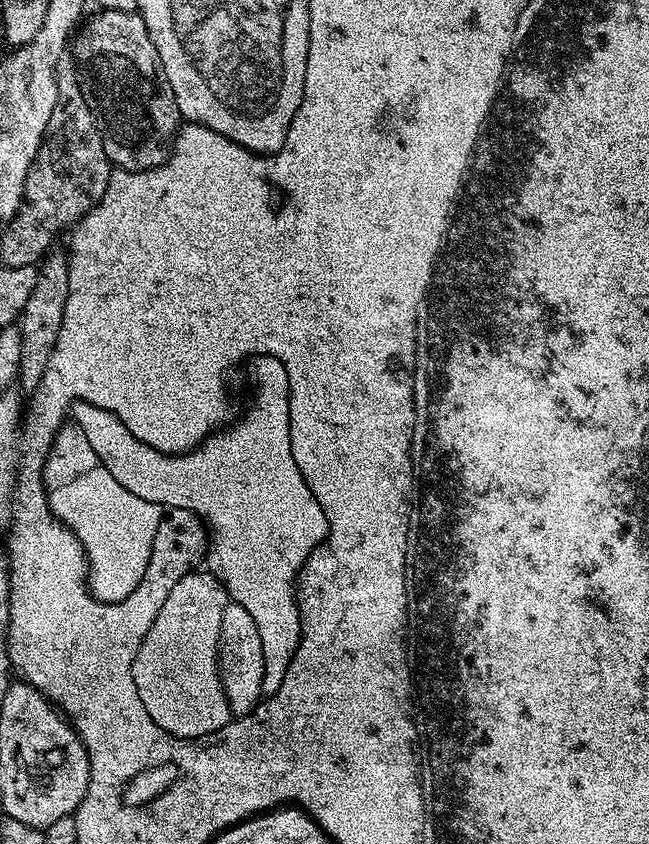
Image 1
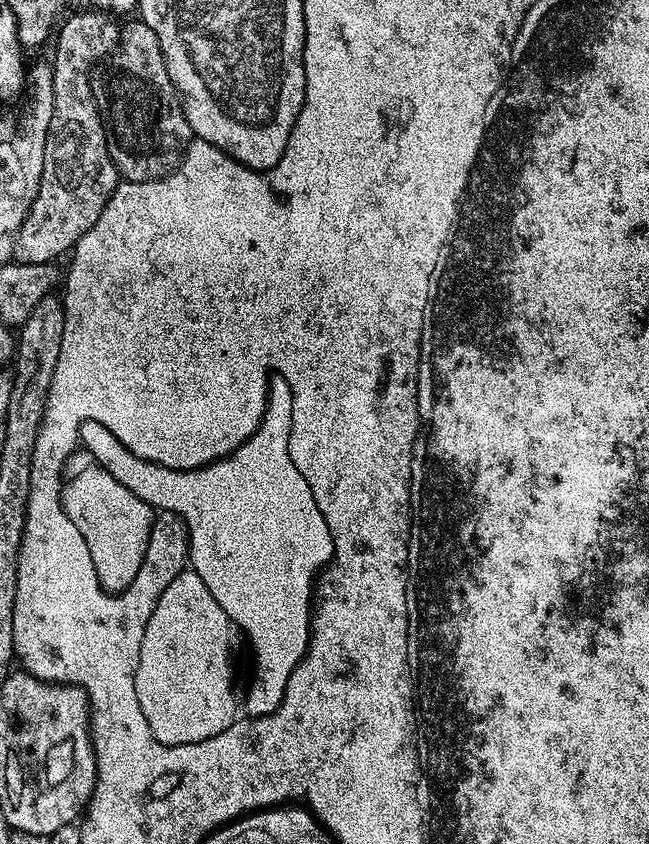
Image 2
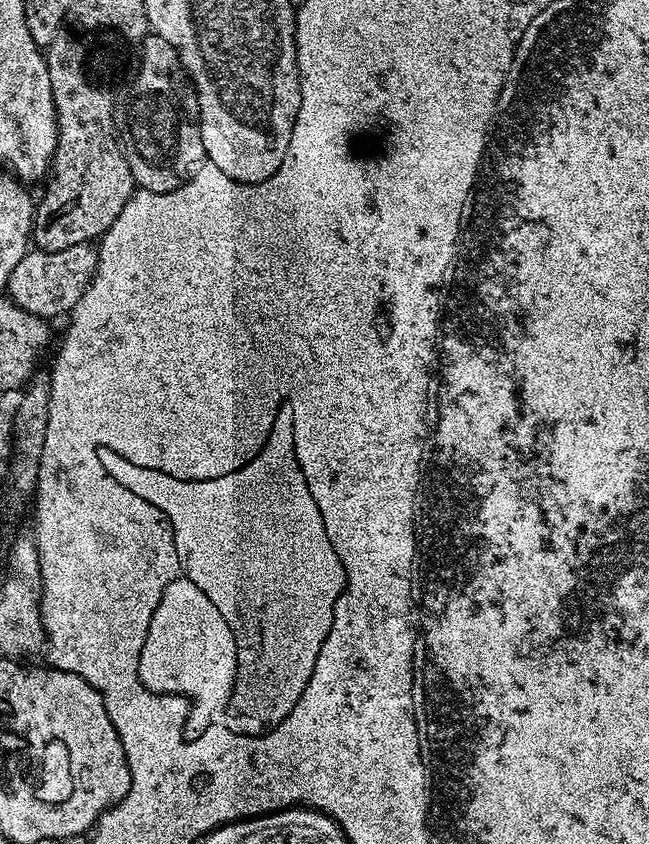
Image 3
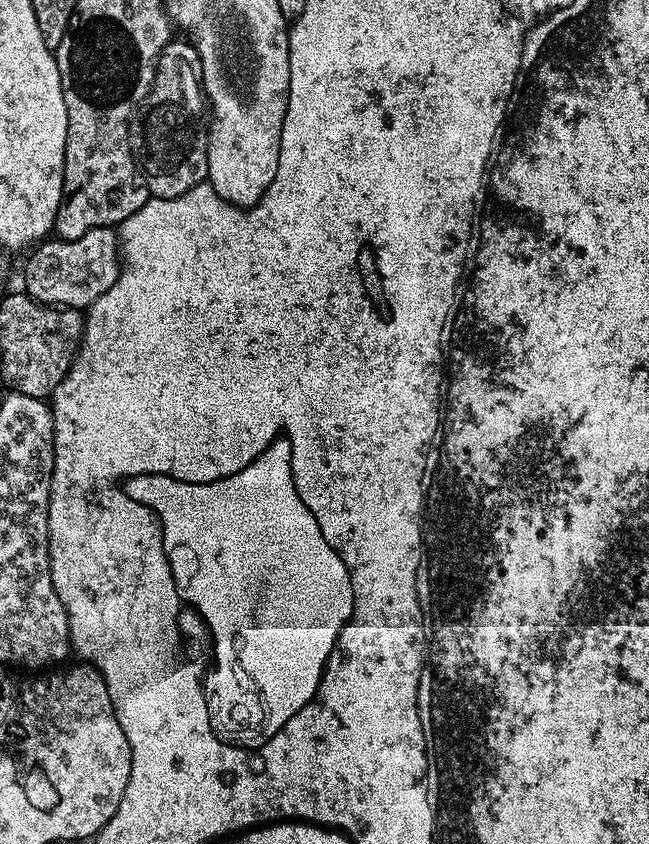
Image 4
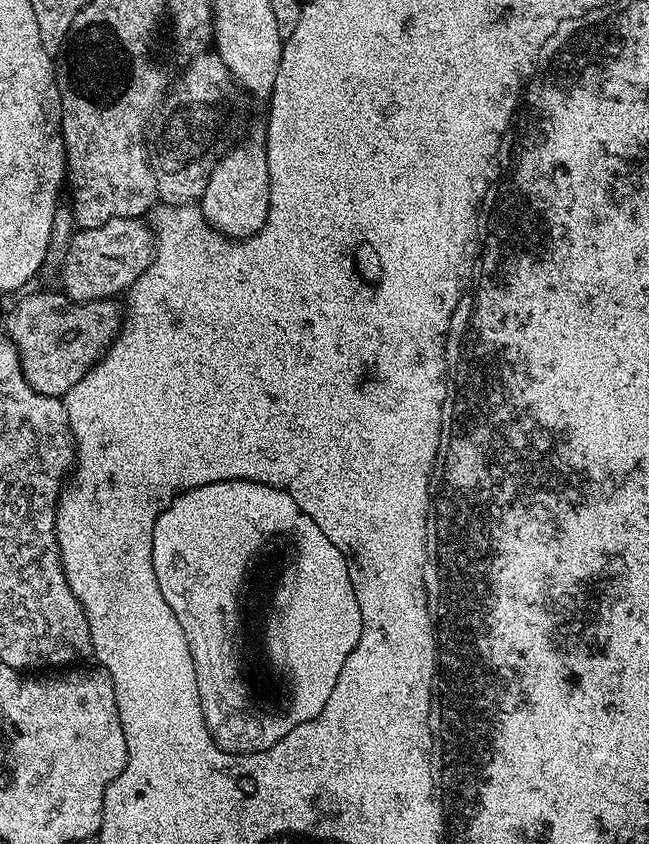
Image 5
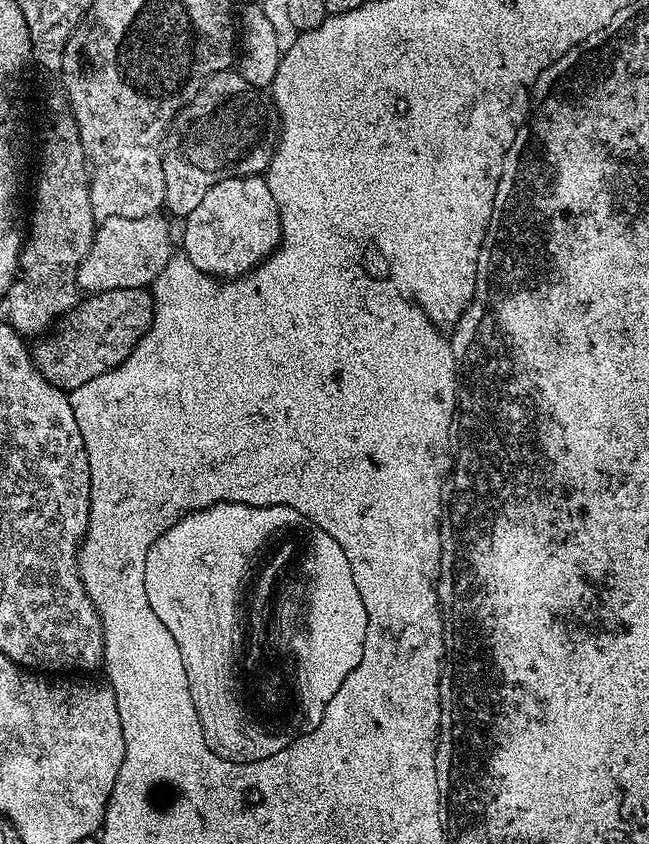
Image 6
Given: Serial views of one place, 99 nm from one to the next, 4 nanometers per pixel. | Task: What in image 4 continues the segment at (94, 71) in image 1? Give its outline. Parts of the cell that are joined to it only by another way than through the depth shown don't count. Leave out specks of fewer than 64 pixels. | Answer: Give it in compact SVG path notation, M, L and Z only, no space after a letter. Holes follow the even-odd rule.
M173 38L156 63L156 77L148 96L137 107L128 126L132 156L148 191L169 200L186 194L208 175L206 97L200 79L200 55L184 38Z

